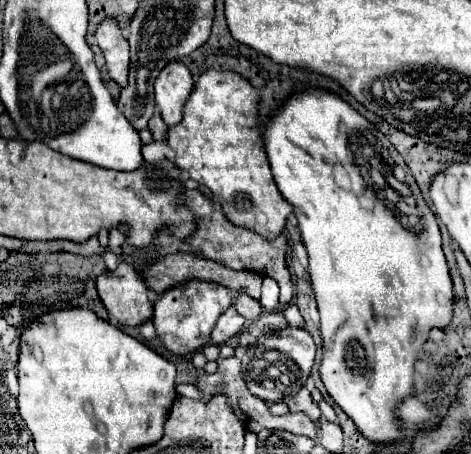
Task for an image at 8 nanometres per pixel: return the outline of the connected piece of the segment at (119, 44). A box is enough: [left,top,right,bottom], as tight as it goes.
[96,18,130,88]

